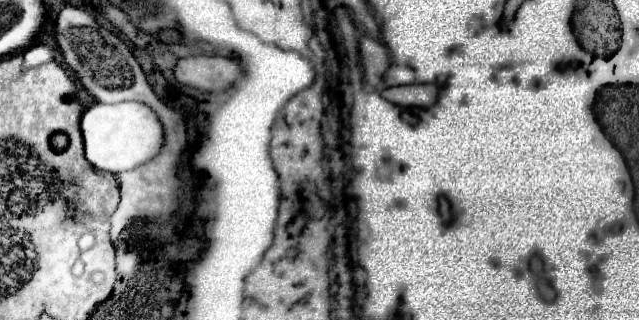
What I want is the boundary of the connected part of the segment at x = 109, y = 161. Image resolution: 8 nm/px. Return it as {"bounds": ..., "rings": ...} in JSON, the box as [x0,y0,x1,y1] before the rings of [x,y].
{"bounds":[82,103,164,173],"rings":[[[96,103],[86,109],[82,115],[82,135],[84,135],[84,145],[86,145],[86,159],[102,171],[110,173],[122,173],[140,167],[142,163],[148,163],[162,151],[164,143],[164,127],[150,111],[150,107],[142,103],[114,103],[114,105],[102,105]]]}

